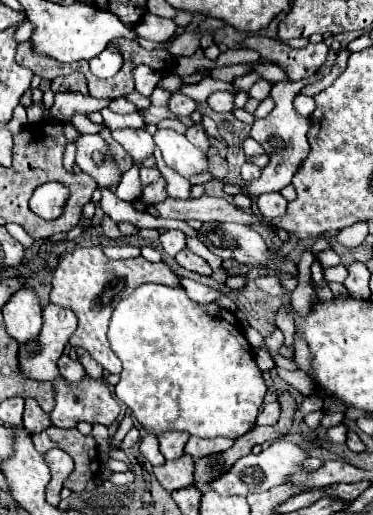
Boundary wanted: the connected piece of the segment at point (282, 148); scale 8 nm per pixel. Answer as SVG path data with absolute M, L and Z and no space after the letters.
M316 73L300 80L300 82L278 82L274 84L270 96L274 98L276 102L276 108L266 116L266 118L256 118L254 124L252 124L252 132L250 136L262 144L262 148L266 150L266 154L270 156L270 164L262 170L262 176L258 180L252 180L252 182L246 182L246 188L244 188L244 194L248 194L250 198L258 198L260 194L266 194L266 192L280 192L284 186L288 186L298 170L298 164L308 156L310 152L310 144L308 144L308 128L310 128L310 120L300 116L292 104L294 96L300 94L300 90L310 84L310 82L316 82L324 77L322 73Z

